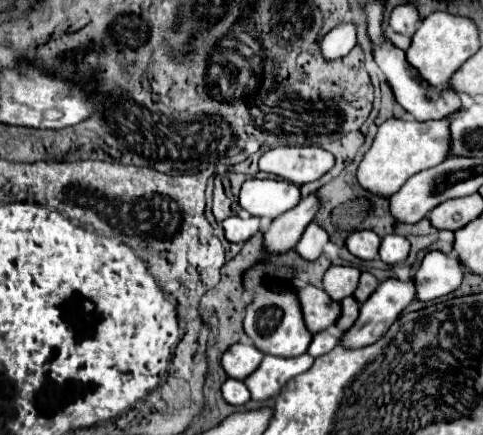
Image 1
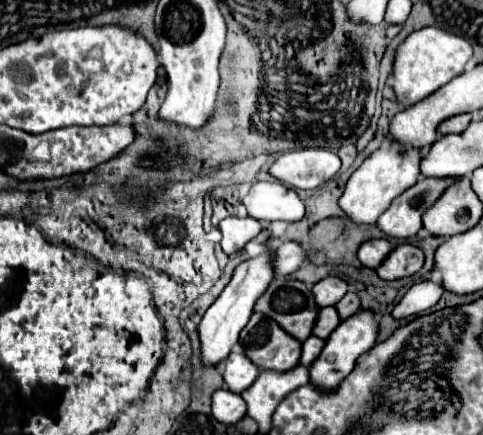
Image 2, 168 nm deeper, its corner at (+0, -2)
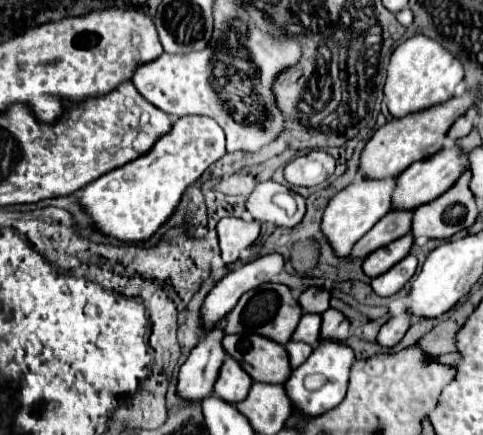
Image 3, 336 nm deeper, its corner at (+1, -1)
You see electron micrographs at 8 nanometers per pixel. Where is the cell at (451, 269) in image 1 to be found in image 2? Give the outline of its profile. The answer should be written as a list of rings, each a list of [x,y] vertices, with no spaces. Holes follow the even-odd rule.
[[[419,281],[417,285],[413,285],[405,297],[393,307],[391,315],[393,319],[405,319],[409,315],[417,315],[427,311],[429,307],[433,307],[439,297],[443,295],[443,287],[439,283],[433,281]]]

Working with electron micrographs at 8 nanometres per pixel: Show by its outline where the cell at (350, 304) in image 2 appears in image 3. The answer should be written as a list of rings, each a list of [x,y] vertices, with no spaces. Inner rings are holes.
[[[328,308],[322,314],[322,338],[338,338],[346,340],[350,334],[350,320],[336,308]]]

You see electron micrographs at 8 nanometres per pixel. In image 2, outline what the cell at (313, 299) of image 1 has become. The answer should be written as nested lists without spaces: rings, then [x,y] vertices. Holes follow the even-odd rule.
[[[277,277],[261,299],[257,299],[253,311],[273,319],[283,327],[283,331],[303,343],[311,335],[319,307],[305,283]]]

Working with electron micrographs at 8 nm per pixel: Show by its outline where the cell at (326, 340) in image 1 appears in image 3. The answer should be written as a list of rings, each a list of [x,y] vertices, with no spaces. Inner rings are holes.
[[[288,342],[286,350],[290,354],[290,364],[292,368],[298,368],[302,362],[308,360],[308,354],[312,354],[312,346],[304,344],[304,342]]]

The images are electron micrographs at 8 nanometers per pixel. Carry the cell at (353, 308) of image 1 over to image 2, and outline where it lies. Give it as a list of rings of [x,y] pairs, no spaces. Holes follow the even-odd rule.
[[[325,307],[319,311],[319,317],[317,317],[317,323],[313,327],[313,335],[319,337],[319,339],[327,339],[331,335],[331,331],[339,325],[339,315],[337,315],[337,309],[335,307]]]

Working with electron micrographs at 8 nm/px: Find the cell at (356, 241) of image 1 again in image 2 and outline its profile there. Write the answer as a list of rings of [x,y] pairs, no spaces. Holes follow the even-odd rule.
[[[373,239],[373,241],[367,241],[359,247],[359,261],[363,267],[369,267],[369,269],[377,269],[385,257],[393,251],[393,243],[387,241],[387,239]]]

